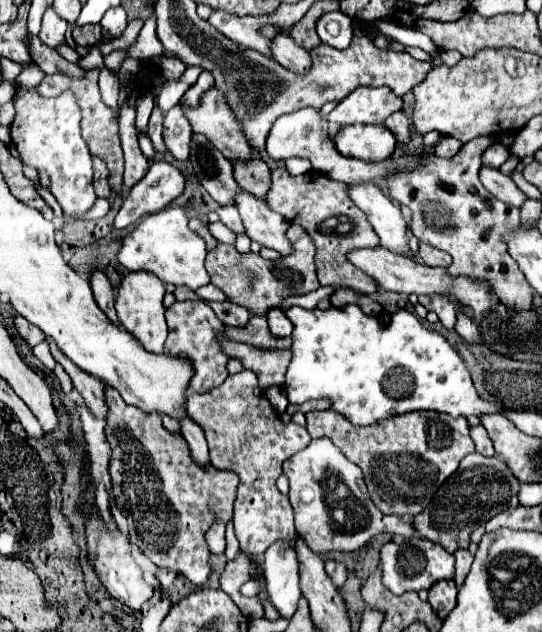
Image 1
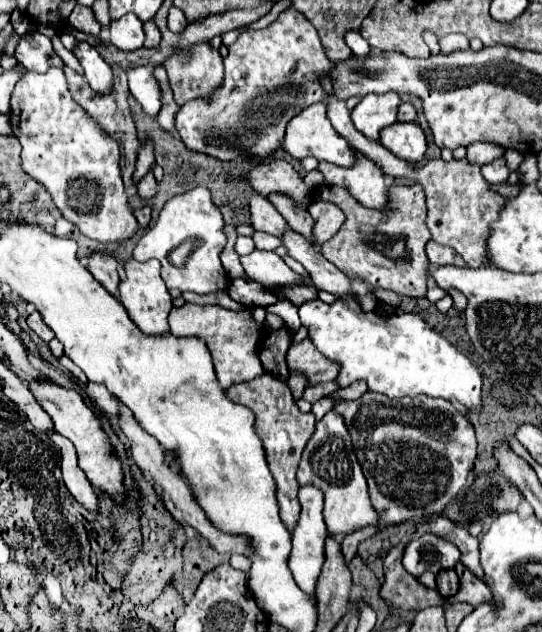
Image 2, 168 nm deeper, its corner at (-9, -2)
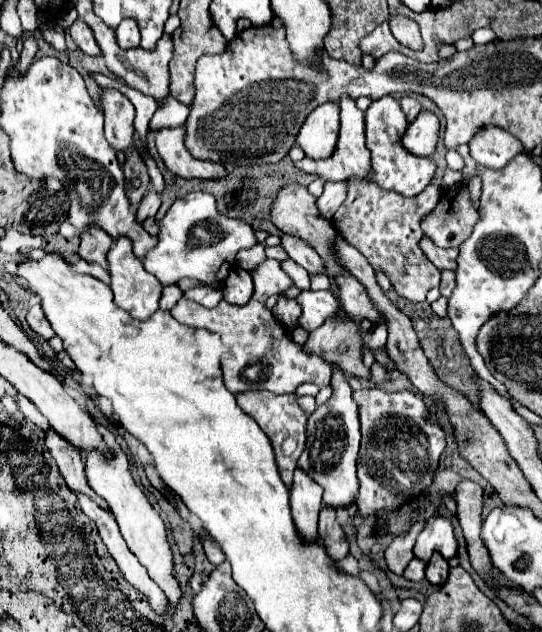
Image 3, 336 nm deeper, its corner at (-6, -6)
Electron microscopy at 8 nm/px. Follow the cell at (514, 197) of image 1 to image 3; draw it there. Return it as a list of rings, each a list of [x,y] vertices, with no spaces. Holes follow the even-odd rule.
[[[497,126],[481,128],[481,132],[477,132],[473,140],[469,140],[469,154],[477,162],[495,170],[503,168],[509,160],[523,152],[523,144],[513,134]]]

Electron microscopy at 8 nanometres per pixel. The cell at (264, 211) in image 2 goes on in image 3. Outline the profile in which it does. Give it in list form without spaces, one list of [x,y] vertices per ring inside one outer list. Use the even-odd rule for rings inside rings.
[[[283,234],[281,236],[281,246],[287,250],[287,254],[301,264],[309,274],[325,274],[325,266],[323,260],[319,258],[319,254],[301,238],[295,238],[291,234]]]

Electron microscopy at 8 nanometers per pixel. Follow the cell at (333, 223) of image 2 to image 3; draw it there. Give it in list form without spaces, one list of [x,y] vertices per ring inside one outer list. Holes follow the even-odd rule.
[[[325,182],[325,192],[317,200],[317,208],[327,220],[331,220],[335,210],[343,204],[345,192],[347,192],[347,182]]]

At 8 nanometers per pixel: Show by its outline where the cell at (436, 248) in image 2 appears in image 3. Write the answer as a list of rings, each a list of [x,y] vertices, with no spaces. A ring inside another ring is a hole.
[[[423,236],[421,238],[421,244],[419,244],[419,248],[421,248],[421,252],[427,256],[427,260],[429,262],[433,262],[439,270],[445,270],[445,268],[449,268],[449,270],[455,270],[457,268],[457,248],[437,248],[435,244],[433,244],[433,240],[429,240],[427,236]]]

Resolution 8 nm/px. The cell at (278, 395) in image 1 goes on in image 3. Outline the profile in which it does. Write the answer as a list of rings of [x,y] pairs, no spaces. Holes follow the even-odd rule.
[[[233,266],[229,276],[225,278],[223,286],[221,286],[221,292],[223,292],[223,298],[231,304],[247,304],[249,298],[253,296],[253,278],[251,278],[251,272],[239,268],[239,266]]]

